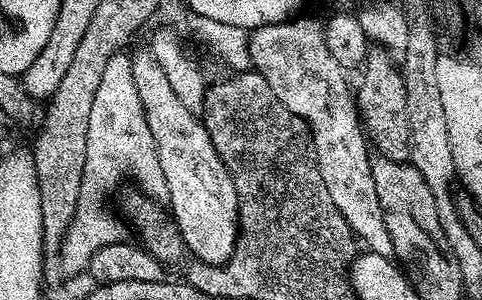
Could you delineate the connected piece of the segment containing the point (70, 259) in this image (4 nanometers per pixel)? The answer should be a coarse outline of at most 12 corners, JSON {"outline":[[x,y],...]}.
{"outline":[[130,56],[109,59],[88,116],[84,174],[58,251],[87,271],[125,225],[104,201],[132,176],[166,183]]}

